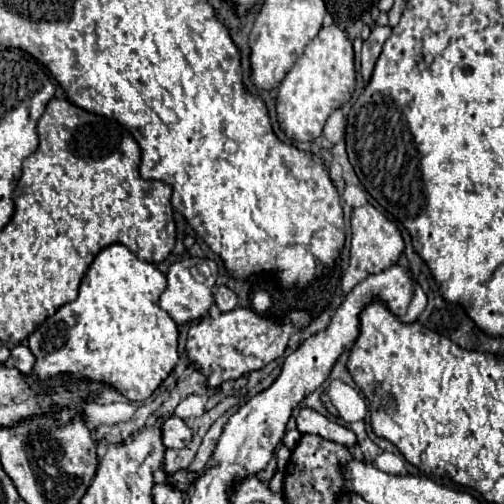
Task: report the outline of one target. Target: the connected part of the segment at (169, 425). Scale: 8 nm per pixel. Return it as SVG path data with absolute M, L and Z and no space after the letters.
M172 415L166 421L162 421L162 443L166 447L182 449L190 443L190 439L192 439L192 431L182 419Z

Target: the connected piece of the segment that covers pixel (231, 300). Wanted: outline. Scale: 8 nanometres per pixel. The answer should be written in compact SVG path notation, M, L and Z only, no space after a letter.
M220 285L214 293L214 299L216 299L216 305L220 311L232 311L236 305L238 305L238 297L232 289L228 289L226 285Z

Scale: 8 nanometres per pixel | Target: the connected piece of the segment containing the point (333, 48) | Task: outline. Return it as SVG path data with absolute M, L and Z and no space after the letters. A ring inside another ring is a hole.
M338 25L322 27L320 33L310 41L304 55L296 61L290 73L278 87L276 117L286 137L294 141L314 141L322 135L326 119L350 101L356 85L354 51L352 41L344 35Z

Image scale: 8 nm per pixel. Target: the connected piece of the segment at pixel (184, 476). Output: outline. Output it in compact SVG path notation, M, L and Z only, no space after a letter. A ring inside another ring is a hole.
M180 469L180 471L172 473L172 475L166 475L166 477L164 477L164 483L172 485L174 489L178 489L178 491L182 491L182 493L188 493L190 485L192 485L198 477L200 477L200 473L194 473L194 471L188 471L188 469Z

